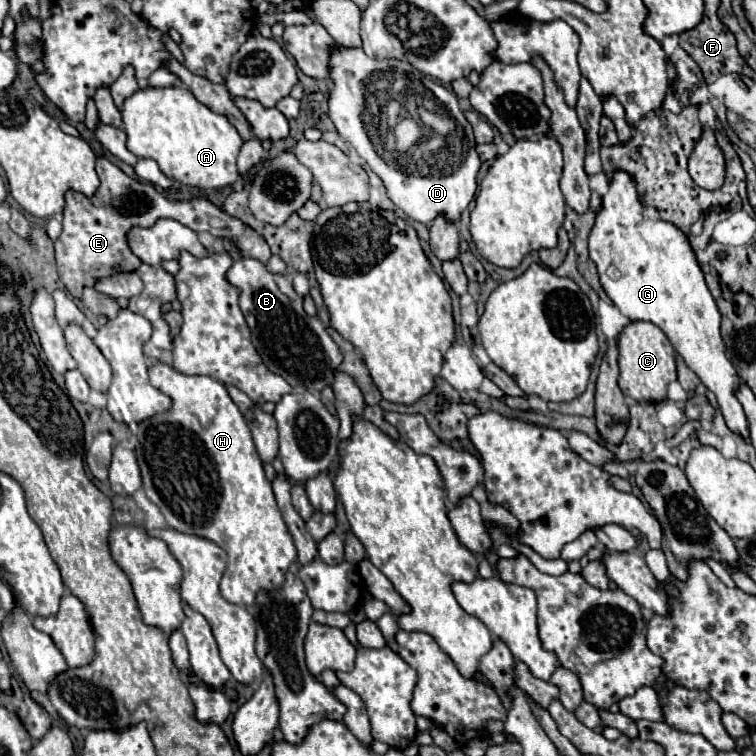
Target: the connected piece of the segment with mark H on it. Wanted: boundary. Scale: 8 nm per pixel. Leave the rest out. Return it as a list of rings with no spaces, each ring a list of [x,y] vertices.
[[[155,362],[149,366],[149,382],[159,388],[163,394],[167,394],[171,398],[171,408],[167,412],[161,412],[161,414],[155,414],[147,420],[143,420],[139,424],[139,442],[141,442],[141,448],[137,448],[137,462],[139,462],[139,468],[141,468],[141,476],[143,476],[143,490],[147,494],[147,498],[159,506],[167,526],[175,528],[175,530],[181,530],[185,534],[197,534],[197,536],[203,536],[211,542],[215,542],[217,546],[221,546],[229,560],[227,560],[227,570],[223,572],[223,578],[221,578],[221,596],[231,602],[231,604],[239,604],[239,606],[251,606],[253,604],[253,594],[257,594],[257,590],[273,590],[273,586],[281,586],[281,582],[285,582],[285,572],[289,570],[289,566],[297,560],[297,548],[293,544],[293,538],[281,518],[281,512],[277,508],[277,502],[275,502],[275,496],[273,496],[273,490],[271,490],[271,484],[267,482],[265,478],[265,472],[263,472],[263,462],[261,458],[257,458],[257,450],[253,446],[253,438],[251,438],[251,432],[249,432],[249,426],[243,418],[243,414],[239,412],[239,408],[235,406],[235,402],[231,400],[231,396],[227,394],[227,388],[217,382],[215,378],[209,378],[209,376],[185,376],[181,372],[177,372],[173,366],[167,366],[167,364],[161,364],[161,362]]]

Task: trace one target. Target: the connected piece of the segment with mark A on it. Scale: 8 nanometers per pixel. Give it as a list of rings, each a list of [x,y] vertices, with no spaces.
[[[141,88],[123,106],[123,124],[127,132],[127,146],[139,158],[151,158],[159,164],[161,172],[187,186],[197,186],[203,190],[219,190],[237,182],[237,154],[243,144],[243,138],[237,134],[235,126],[221,116],[203,106],[189,90],[185,88]]]

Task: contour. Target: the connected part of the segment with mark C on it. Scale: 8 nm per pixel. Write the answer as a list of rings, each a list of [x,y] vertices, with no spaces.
[[[629,322],[619,334],[619,388],[625,396],[641,402],[663,402],[667,384],[677,378],[675,348],[661,328],[651,322]]]

